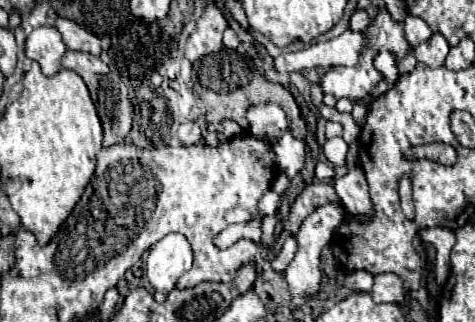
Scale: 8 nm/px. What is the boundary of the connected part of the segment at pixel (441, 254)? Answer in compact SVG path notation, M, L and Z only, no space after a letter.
M437 226L421 230L419 236L423 242L428 242L436 248L435 280L442 286L450 275L450 250L456 242L454 231Z

